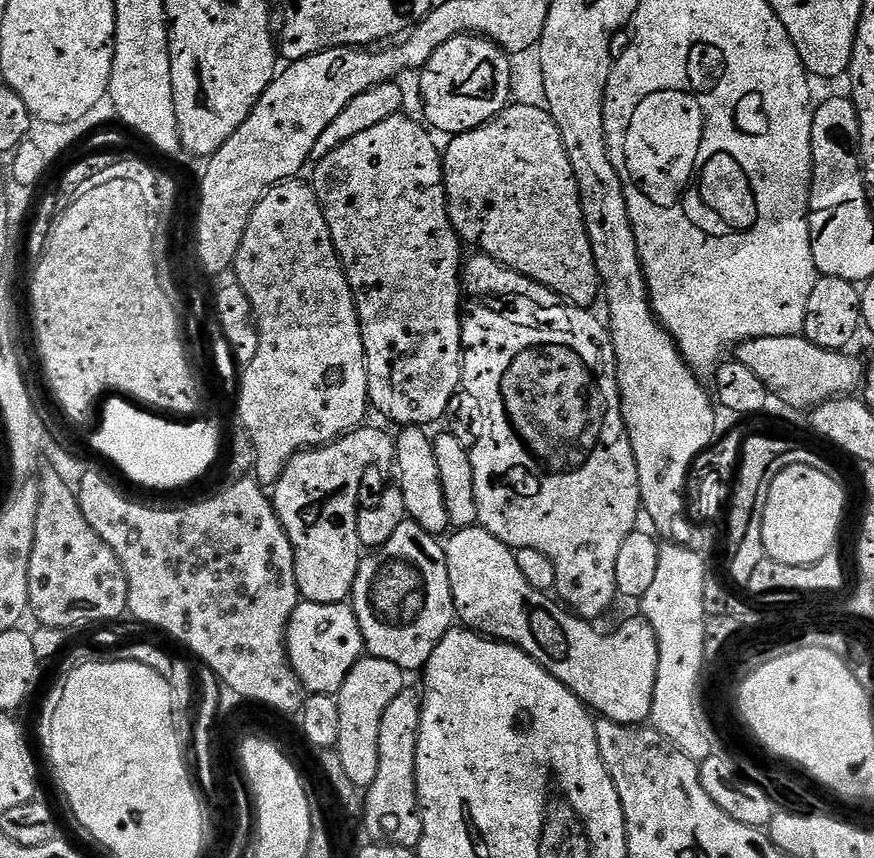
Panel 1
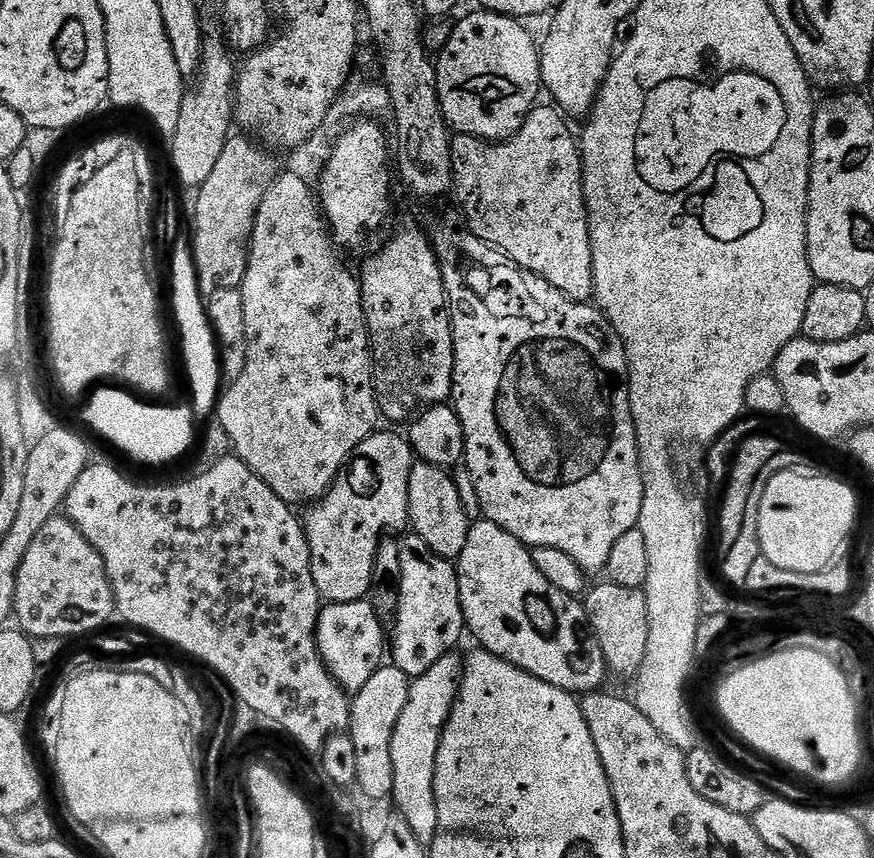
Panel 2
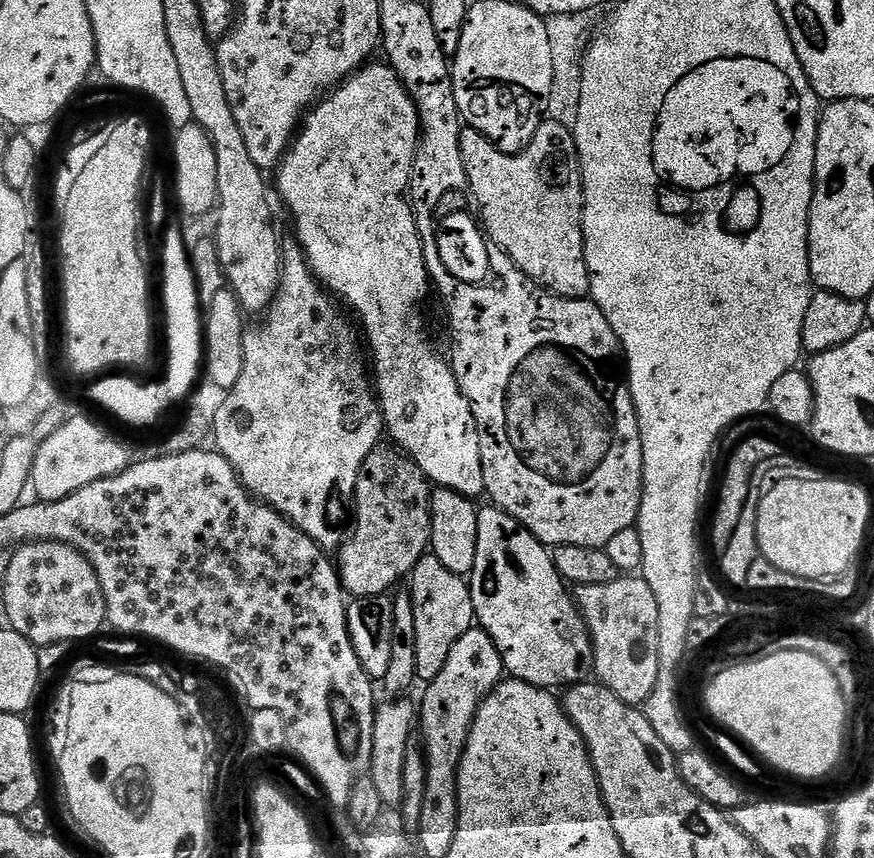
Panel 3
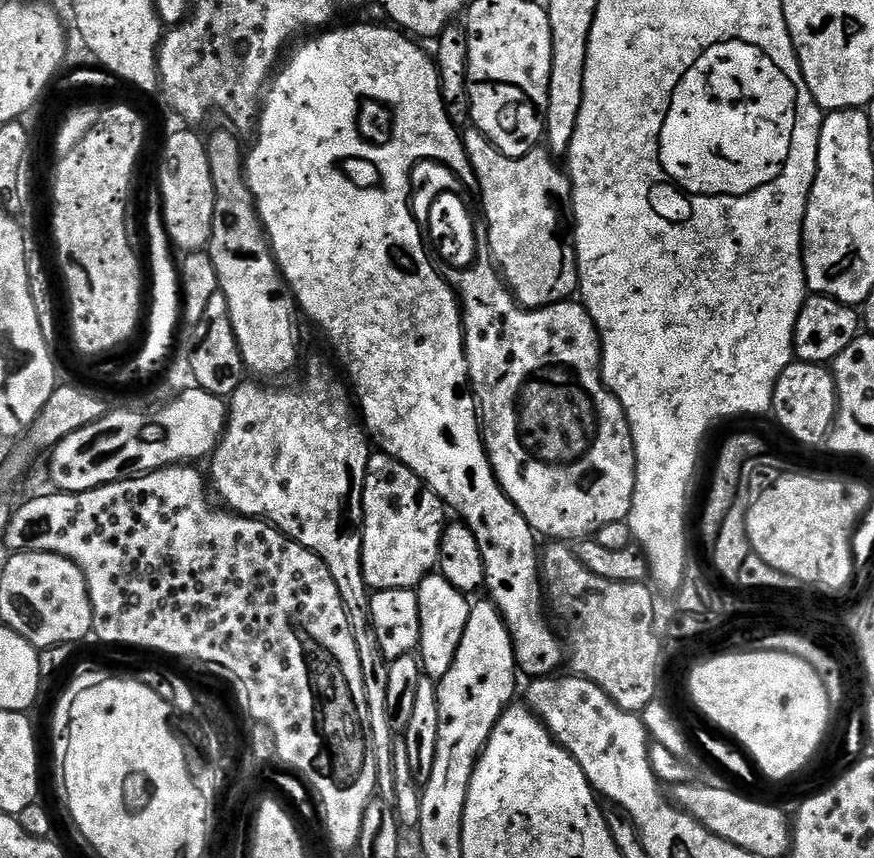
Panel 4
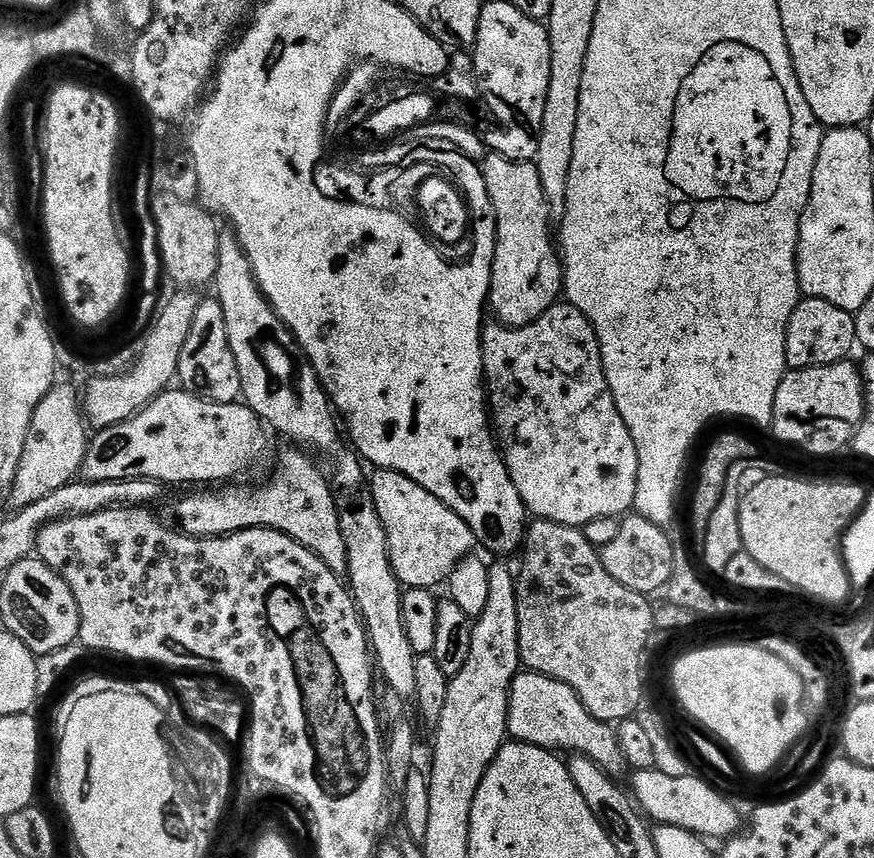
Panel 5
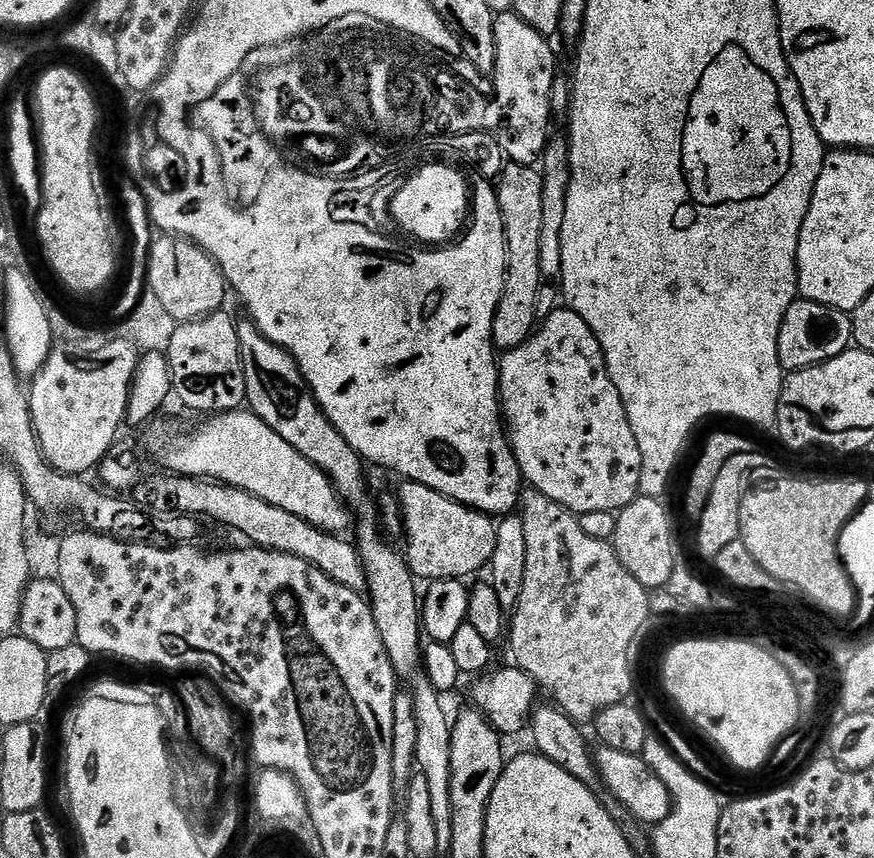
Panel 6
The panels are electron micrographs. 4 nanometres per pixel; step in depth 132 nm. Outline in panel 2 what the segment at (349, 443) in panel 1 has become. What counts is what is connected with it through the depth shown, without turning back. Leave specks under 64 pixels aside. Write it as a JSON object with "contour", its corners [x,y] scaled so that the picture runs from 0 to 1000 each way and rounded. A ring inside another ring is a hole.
{"contour":[[[431,501],[403,526],[398,540],[384,554],[384,561],[375,568],[375,575],[351,593],[352,606],[350,601],[347,612],[348,621],[352,624],[359,678],[364,683],[367,696],[374,703],[405,702],[418,698],[424,691],[430,642],[437,626],[441,622],[461,621],[469,611],[467,591],[469,590],[469,548],[473,540],[471,520],[463,509],[461,513],[453,503]]]}

